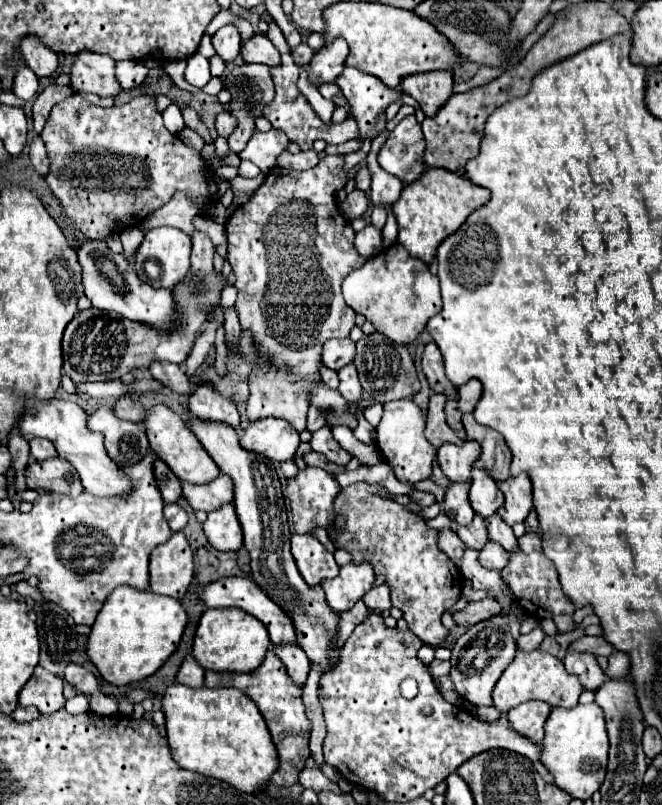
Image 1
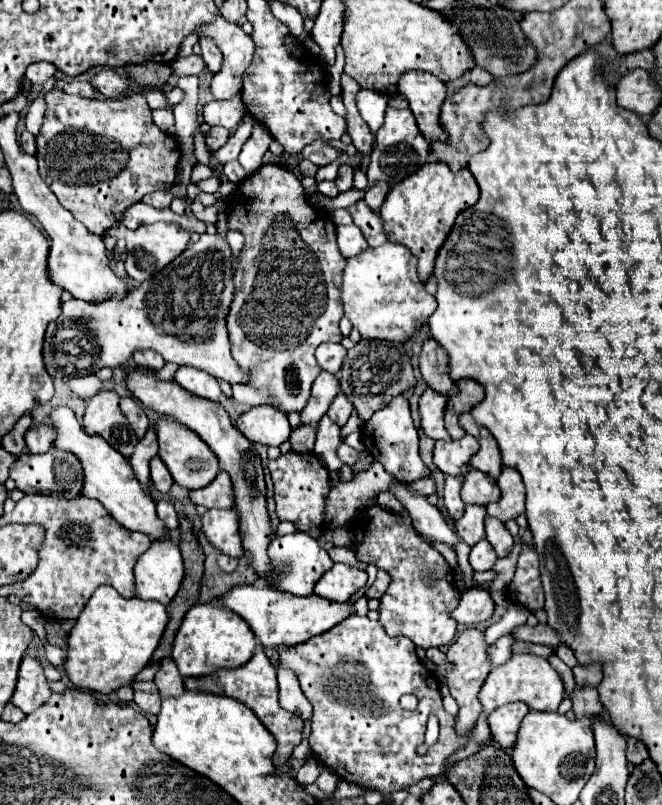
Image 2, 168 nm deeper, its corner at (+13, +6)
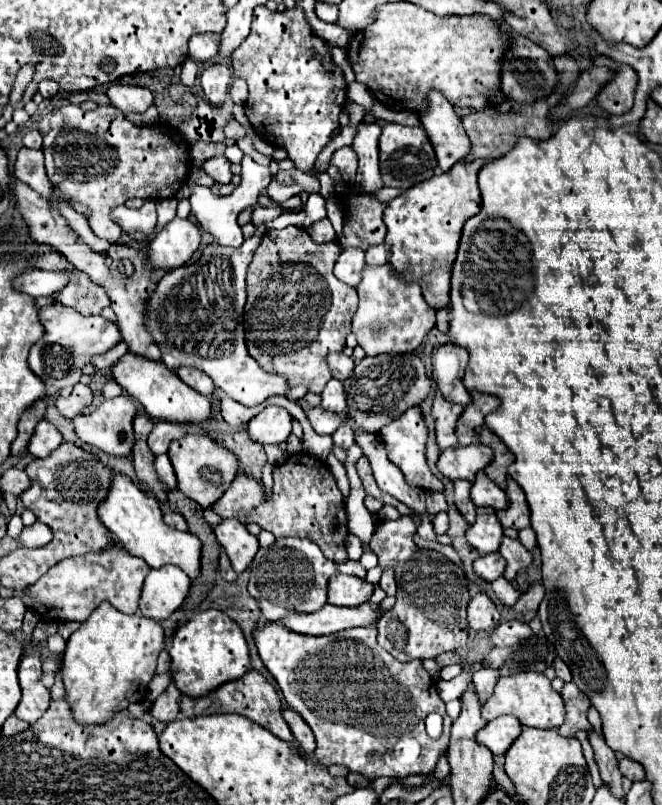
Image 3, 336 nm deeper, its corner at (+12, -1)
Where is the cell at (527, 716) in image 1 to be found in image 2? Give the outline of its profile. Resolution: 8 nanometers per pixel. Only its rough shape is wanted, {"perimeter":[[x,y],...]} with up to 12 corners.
{"perimeter":[[523,702],[491,712],[489,728],[501,748],[515,744],[529,708]]}

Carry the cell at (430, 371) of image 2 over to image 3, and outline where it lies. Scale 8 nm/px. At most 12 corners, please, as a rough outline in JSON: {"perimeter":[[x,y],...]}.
{"perimeter":[[460,345],[432,351],[432,377],[442,395],[470,403],[462,383],[468,351]]}

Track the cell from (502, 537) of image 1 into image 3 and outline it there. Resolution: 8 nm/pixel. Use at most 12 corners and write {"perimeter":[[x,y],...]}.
{"perimeter":[[504,537],[500,555],[504,577],[514,581],[532,565],[532,553],[520,541]]}

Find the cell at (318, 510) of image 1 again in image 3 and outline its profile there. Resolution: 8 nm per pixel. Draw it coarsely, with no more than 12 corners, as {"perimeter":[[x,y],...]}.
{"perimeter":[[328,465],[273,470],[272,495],[240,473],[212,505],[274,537],[308,537],[348,561],[348,517]]}

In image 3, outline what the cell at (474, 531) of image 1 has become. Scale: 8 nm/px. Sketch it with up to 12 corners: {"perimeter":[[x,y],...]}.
{"perimeter":[[492,507],[478,509],[466,531],[480,553],[498,551],[504,537]]}

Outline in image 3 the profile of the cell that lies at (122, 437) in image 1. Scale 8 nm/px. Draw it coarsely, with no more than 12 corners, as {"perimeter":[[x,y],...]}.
{"perimeter":[[106,399],[74,417],[76,435],[108,455],[132,453],[136,401]]}

